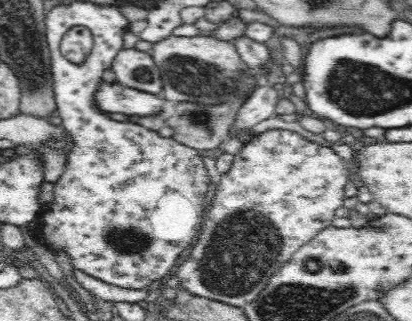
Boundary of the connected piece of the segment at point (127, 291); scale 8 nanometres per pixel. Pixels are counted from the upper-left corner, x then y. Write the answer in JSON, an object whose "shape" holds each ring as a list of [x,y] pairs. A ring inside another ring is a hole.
{"shape":[[[78,268],[73,270],[73,276],[75,276],[75,279],[81,284],[83,289],[89,291],[91,296],[100,297],[107,303],[111,301],[137,303],[149,294],[149,292],[145,292],[146,288],[131,290],[131,288],[119,288],[119,286],[107,284],[107,282],[103,282]]]}

